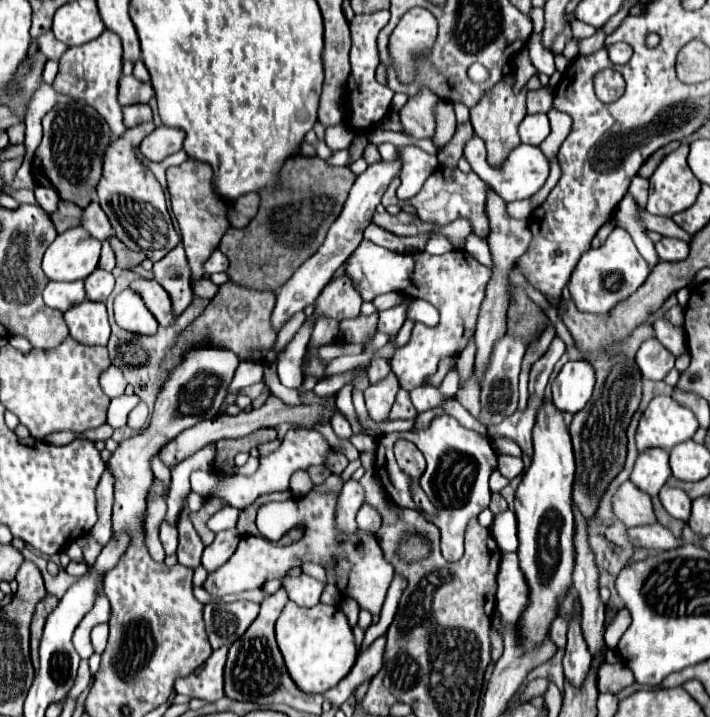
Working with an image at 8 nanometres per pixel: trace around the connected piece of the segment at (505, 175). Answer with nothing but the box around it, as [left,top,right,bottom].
[464,135,550,203]

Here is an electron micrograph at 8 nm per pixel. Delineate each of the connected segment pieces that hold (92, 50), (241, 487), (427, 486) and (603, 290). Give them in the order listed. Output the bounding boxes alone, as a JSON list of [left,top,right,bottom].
[[52,29,126,137],[190,429,330,509],[375,415,496,561],[568,227,650,313]]

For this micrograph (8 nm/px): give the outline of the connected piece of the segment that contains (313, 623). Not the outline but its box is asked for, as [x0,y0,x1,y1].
[276,601,356,693]

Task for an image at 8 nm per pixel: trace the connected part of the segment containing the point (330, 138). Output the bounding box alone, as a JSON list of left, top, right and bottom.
[324,125,354,151]

